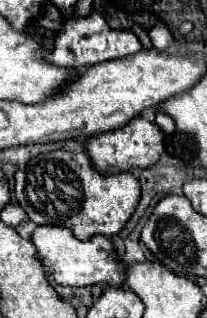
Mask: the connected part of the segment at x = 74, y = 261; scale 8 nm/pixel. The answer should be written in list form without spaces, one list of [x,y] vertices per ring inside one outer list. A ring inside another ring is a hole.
[[[37,226],[33,232],[33,244],[39,250],[43,266],[55,276],[55,282],[61,286],[93,286],[93,284],[109,284],[123,286],[127,266],[117,260],[115,246],[107,236],[93,236],[91,240],[77,240],[69,228],[61,226]]]

